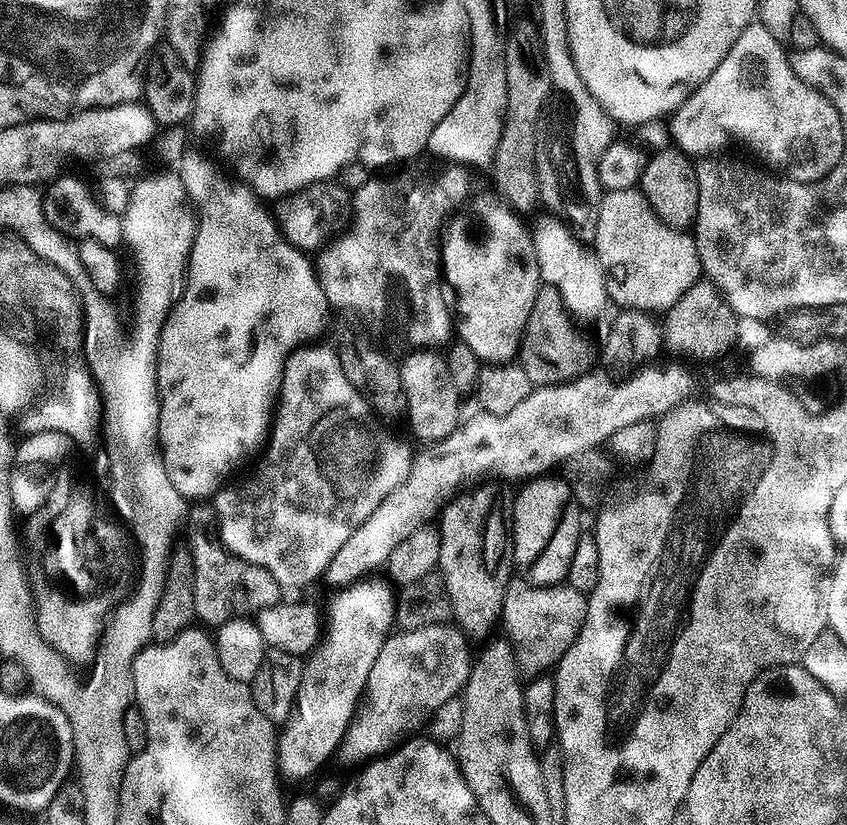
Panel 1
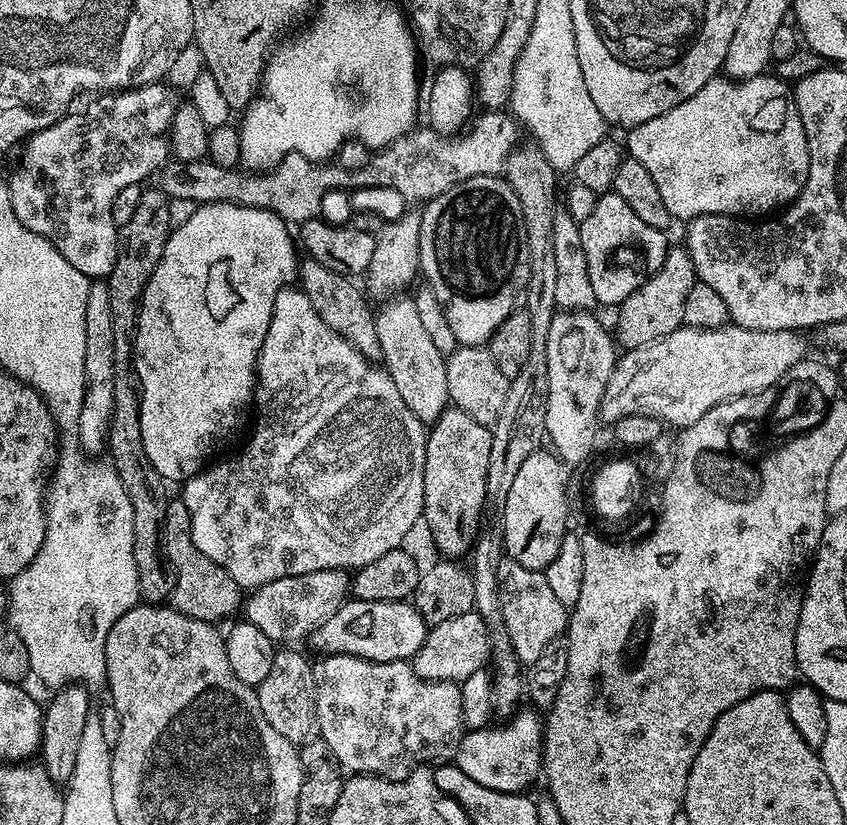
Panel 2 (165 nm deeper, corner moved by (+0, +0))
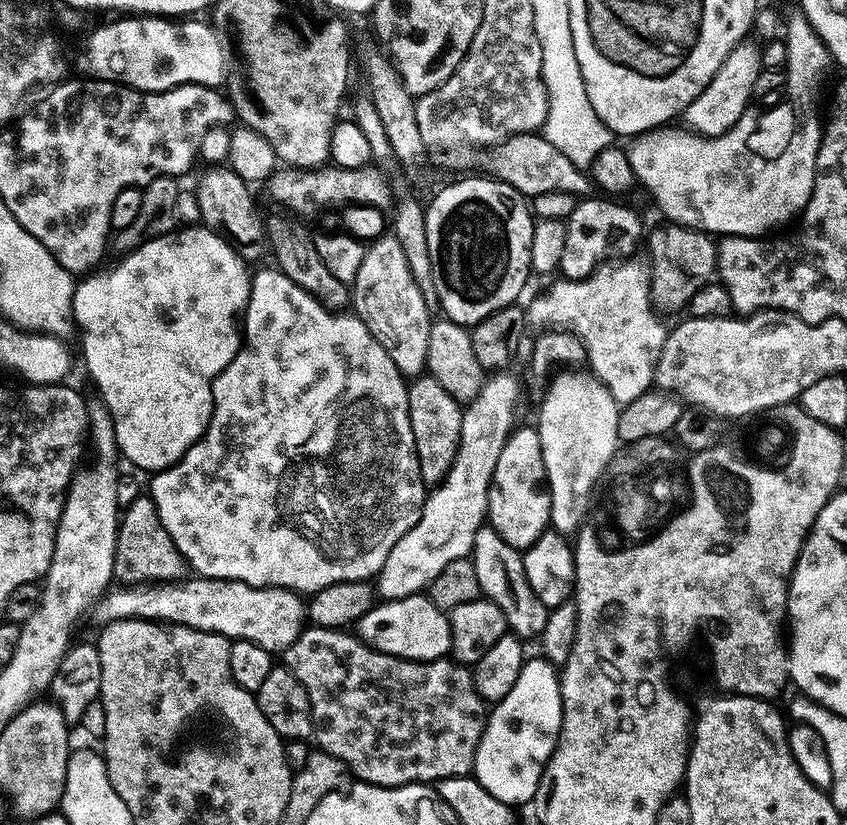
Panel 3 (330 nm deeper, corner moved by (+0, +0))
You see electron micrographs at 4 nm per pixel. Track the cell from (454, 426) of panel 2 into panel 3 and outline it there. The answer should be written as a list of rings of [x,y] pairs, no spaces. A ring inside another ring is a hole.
[[[421,374],[408,384],[408,413],[410,430],[414,434],[417,447],[418,464],[421,476],[428,486],[435,486],[443,480],[444,475],[456,457],[462,434],[462,404],[454,399],[430,374]]]

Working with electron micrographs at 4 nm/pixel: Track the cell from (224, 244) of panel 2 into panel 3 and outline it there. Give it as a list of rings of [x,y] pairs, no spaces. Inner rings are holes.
[[[184,226],[177,231],[168,232],[165,236],[154,236],[145,240],[142,246],[138,246],[132,252],[127,253],[127,255],[121,259],[124,261],[122,261],[113,272],[100,272],[101,270],[96,270],[91,274],[85,275],[83,279],[77,283],[76,294],[73,300],[73,319],[78,323],[79,331],[80,328],[84,331],[84,364],[88,367],[89,374],[96,380],[102,392],[100,393],[101,399],[111,411],[112,418],[116,424],[116,440],[119,448],[119,455],[123,457],[125,461],[128,459],[129,462],[133,464],[133,469],[139,470],[138,468],[145,468],[145,470],[148,471],[148,474],[162,472],[165,468],[169,468],[170,465],[178,463],[186,454],[186,450],[190,450],[190,446],[194,446],[198,441],[204,438],[204,431],[208,429],[208,423],[212,417],[212,384],[216,381],[216,375],[218,375],[218,373],[220,373],[221,370],[240,353],[242,347],[242,317],[244,309],[248,306],[250,290],[252,289],[252,276],[250,275],[250,271],[248,272],[247,266],[244,265],[243,258],[235,251],[239,252],[223,235],[221,235],[221,233],[213,229],[203,226]]]

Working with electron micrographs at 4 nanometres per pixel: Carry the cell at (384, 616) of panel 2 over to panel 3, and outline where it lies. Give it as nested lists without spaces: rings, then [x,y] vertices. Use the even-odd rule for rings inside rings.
[[[424,594],[377,603],[359,620],[358,635],[373,650],[403,660],[439,660],[452,651],[452,631],[445,609]]]

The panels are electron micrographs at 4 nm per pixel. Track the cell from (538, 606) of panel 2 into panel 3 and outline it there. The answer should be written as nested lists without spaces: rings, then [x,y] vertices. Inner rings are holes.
[[[485,526],[474,534],[474,546],[470,553],[474,571],[478,573],[478,586],[487,599],[492,600],[502,610],[508,623],[507,631],[521,638],[539,637],[546,626],[546,618],[550,609],[542,606],[530,590],[530,582],[526,582],[524,557],[514,546],[510,546],[495,532],[491,526]]]

